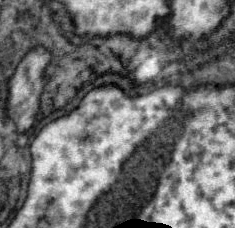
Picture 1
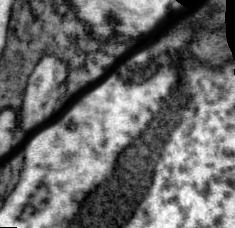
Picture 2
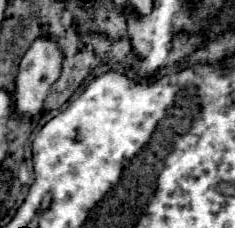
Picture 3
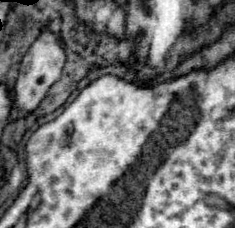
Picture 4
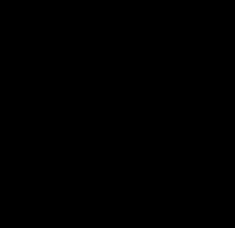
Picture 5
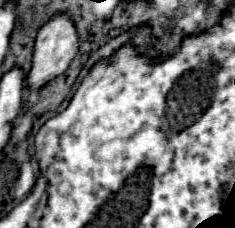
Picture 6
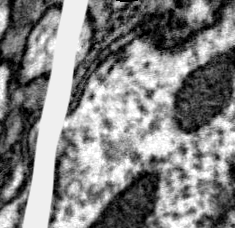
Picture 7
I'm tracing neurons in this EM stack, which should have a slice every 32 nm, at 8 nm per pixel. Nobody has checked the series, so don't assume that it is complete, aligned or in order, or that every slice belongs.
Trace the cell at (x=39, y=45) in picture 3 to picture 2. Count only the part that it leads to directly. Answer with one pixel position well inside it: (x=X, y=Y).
(x=48, y=84)

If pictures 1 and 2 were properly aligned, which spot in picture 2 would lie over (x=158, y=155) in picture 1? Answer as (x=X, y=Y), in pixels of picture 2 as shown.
(x=153, y=147)

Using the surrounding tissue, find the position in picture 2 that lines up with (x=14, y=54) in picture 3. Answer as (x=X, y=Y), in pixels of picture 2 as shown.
(x=23, y=68)

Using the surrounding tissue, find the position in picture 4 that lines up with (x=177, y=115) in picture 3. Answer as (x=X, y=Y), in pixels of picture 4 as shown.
(x=171, y=126)

